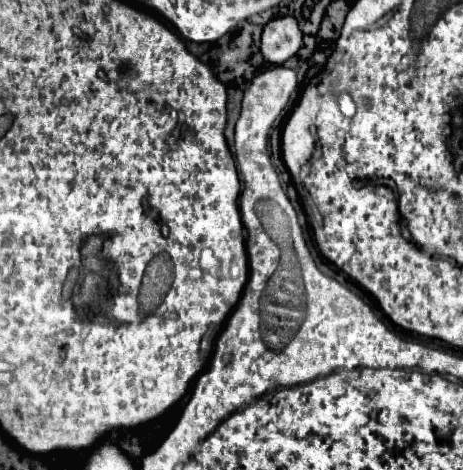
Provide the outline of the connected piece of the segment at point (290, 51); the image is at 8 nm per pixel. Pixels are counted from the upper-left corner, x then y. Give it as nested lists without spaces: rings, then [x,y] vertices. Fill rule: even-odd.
[[[278,17],[272,19],[260,39],[260,51],[262,57],[272,65],[282,65],[290,57],[298,53],[302,47],[302,31],[298,29],[298,23],[294,17]]]

